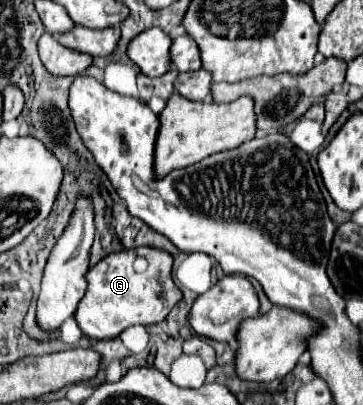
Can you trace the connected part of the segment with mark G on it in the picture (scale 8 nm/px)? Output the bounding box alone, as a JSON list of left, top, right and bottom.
[77,245,183,339]

